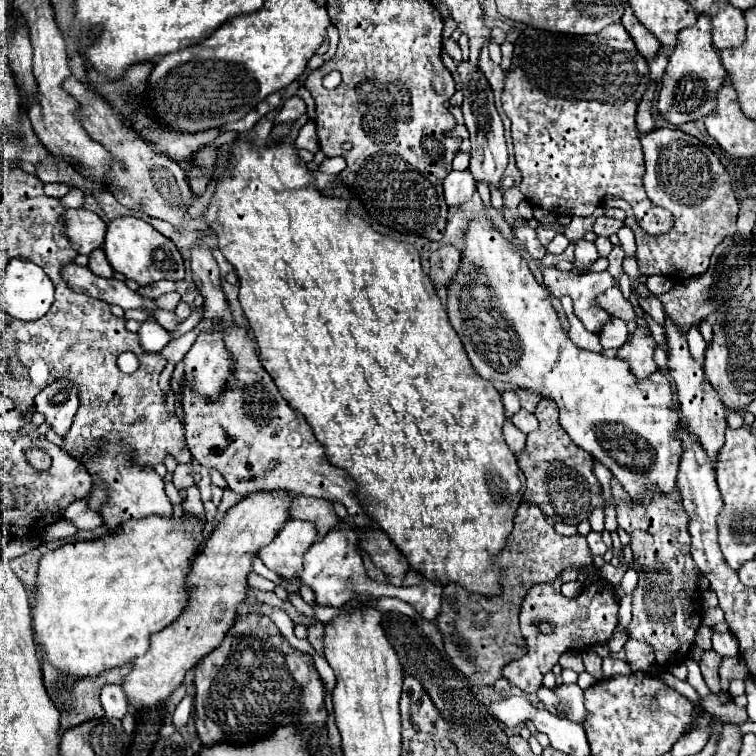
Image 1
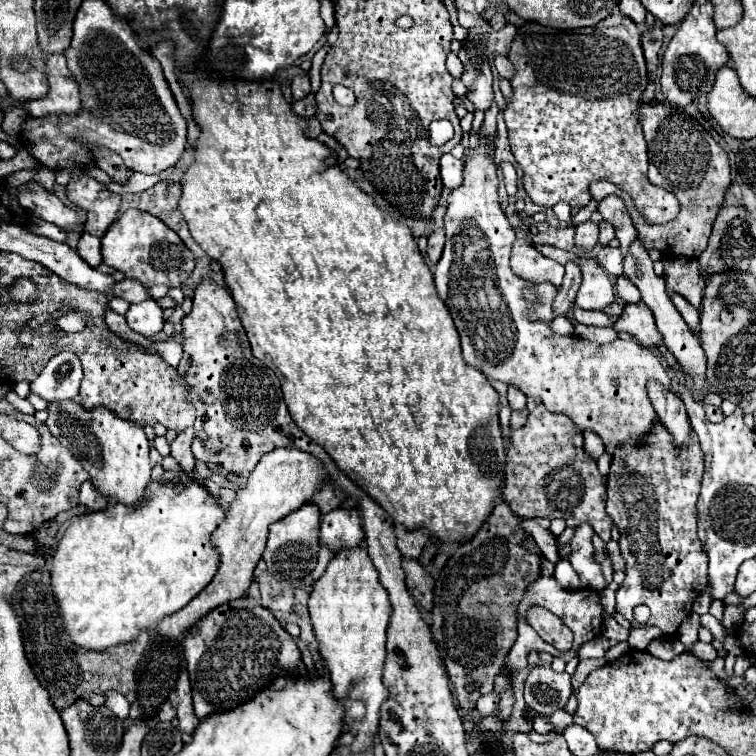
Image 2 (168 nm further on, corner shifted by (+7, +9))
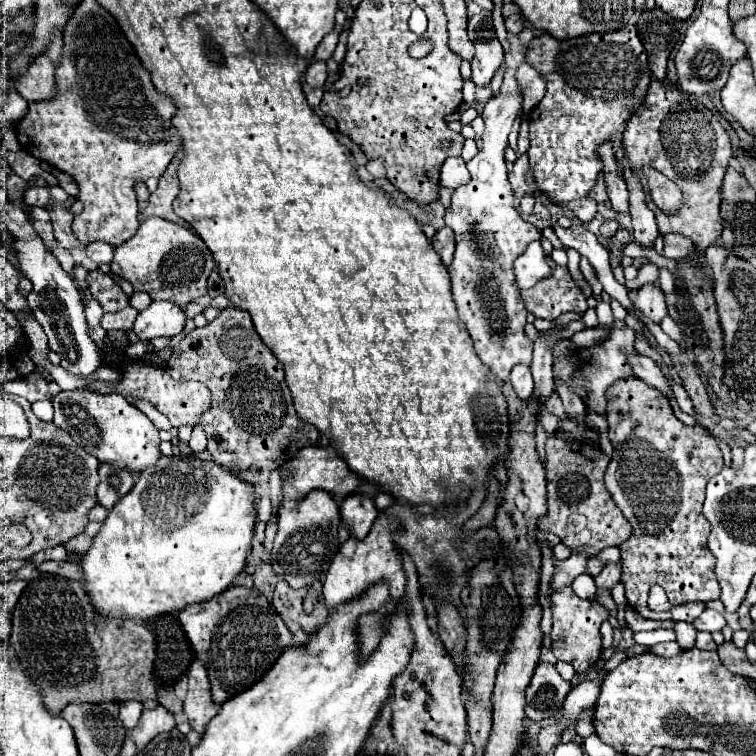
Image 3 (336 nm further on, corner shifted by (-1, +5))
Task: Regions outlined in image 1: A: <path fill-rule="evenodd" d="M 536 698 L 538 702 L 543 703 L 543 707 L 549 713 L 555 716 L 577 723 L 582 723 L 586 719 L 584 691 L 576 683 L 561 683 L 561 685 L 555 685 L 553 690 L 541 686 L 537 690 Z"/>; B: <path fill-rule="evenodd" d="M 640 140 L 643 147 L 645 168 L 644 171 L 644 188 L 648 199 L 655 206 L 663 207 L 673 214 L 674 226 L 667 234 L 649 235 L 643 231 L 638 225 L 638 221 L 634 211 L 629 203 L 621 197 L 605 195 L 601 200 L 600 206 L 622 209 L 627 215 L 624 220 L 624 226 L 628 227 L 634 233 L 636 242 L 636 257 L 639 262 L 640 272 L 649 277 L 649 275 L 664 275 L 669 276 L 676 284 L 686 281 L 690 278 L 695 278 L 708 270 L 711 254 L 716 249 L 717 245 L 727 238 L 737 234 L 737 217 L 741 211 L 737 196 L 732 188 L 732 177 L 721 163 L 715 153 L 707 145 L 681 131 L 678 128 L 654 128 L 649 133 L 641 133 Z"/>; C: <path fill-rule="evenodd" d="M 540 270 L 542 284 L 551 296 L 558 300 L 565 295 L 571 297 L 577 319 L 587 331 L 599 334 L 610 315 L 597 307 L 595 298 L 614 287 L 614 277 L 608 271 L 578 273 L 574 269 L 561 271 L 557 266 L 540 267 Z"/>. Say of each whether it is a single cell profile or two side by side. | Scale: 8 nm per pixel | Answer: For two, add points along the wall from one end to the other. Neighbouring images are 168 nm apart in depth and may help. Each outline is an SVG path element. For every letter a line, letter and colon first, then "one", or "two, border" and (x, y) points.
A: one
B: one
C: one

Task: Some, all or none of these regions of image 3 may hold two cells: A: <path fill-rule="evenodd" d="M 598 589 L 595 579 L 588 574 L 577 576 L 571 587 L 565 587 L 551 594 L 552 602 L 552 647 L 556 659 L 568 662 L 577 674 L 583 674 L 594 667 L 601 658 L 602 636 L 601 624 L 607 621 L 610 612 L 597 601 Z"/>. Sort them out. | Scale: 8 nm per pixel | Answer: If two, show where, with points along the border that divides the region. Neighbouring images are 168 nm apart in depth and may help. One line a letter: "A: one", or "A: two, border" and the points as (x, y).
A: two, border (571, 586), (571, 589), (579, 597), (584, 599), (595, 598)

